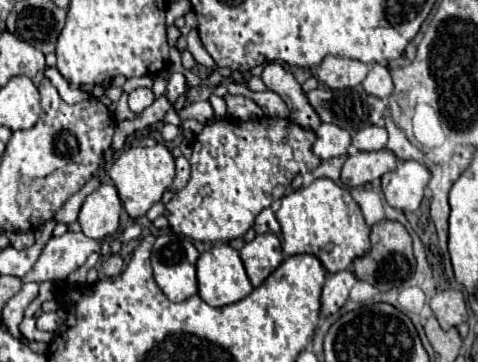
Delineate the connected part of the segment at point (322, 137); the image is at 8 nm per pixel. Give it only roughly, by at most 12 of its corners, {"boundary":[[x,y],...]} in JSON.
{"boundary":[[336,124],[316,130],[312,150],[330,160],[348,154],[350,134]]}

